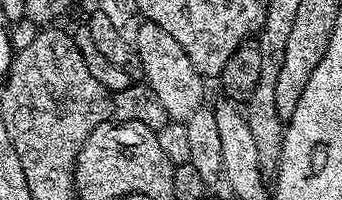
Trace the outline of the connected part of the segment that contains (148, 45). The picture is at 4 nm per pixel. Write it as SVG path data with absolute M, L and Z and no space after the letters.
M142 21L137 33L137 55L143 64L143 82L155 96L159 96L159 104L163 104L163 112L174 122L185 122L195 112L199 112L206 105L206 79L191 64L187 52L179 48L178 42L168 32L163 32L159 24Z

